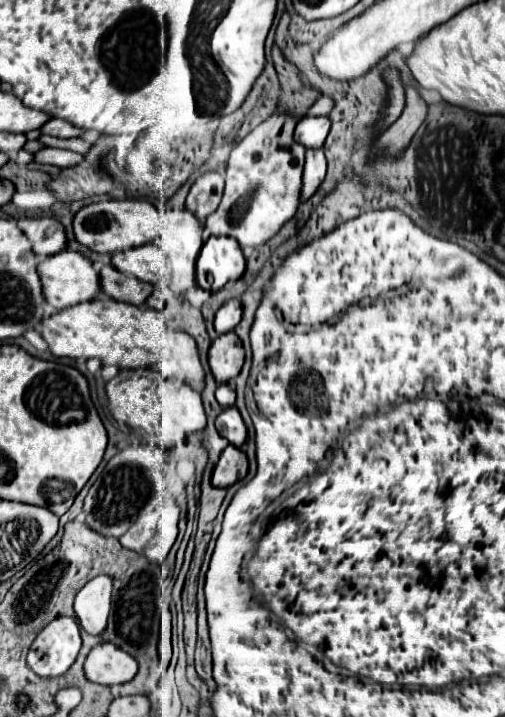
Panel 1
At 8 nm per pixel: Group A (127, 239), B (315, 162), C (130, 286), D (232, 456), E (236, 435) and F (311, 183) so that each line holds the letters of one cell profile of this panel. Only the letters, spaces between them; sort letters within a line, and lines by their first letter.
A
B F
C
D
E

